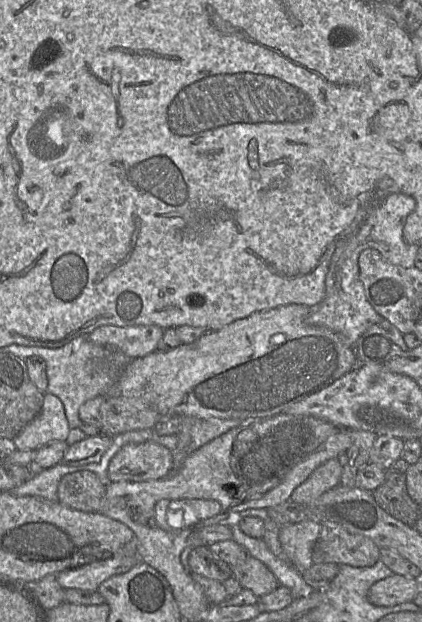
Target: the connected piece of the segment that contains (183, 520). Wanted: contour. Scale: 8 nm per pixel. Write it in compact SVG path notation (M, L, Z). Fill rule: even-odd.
M210 500L161 501L160 505L163 505L165 522L172 525L173 532L179 532L183 528L196 528L196 519L220 511L218 504Z

